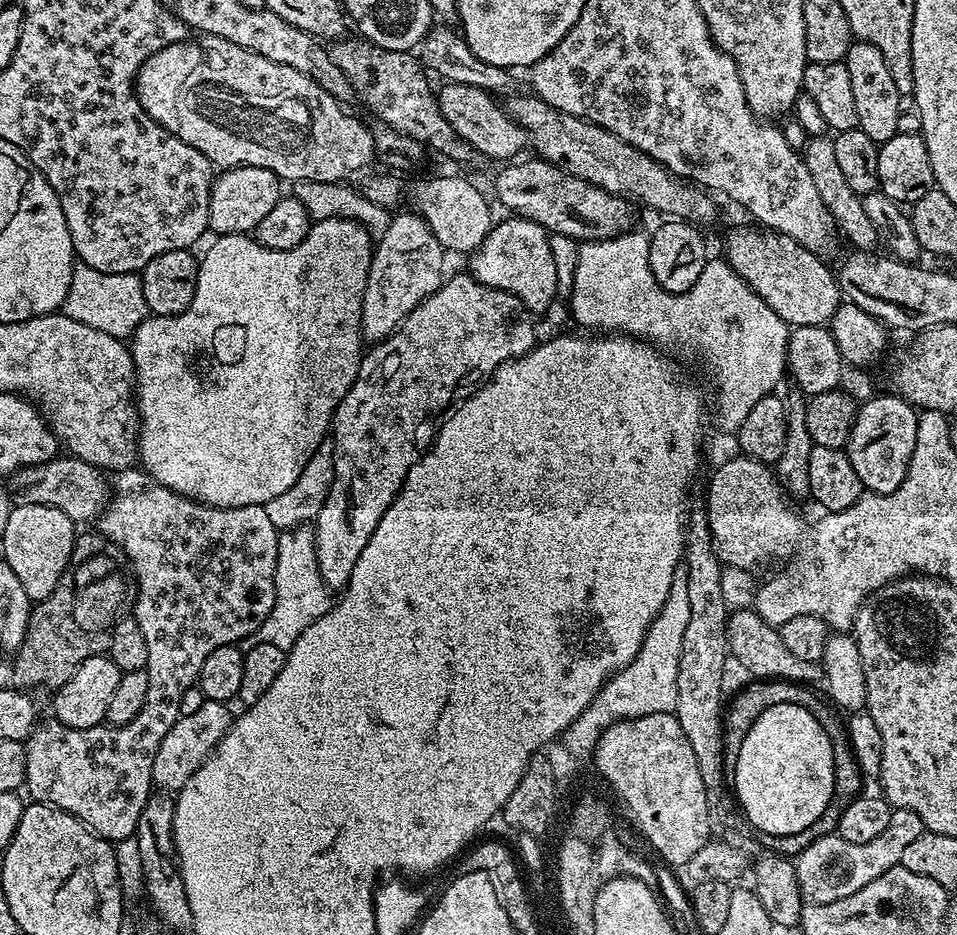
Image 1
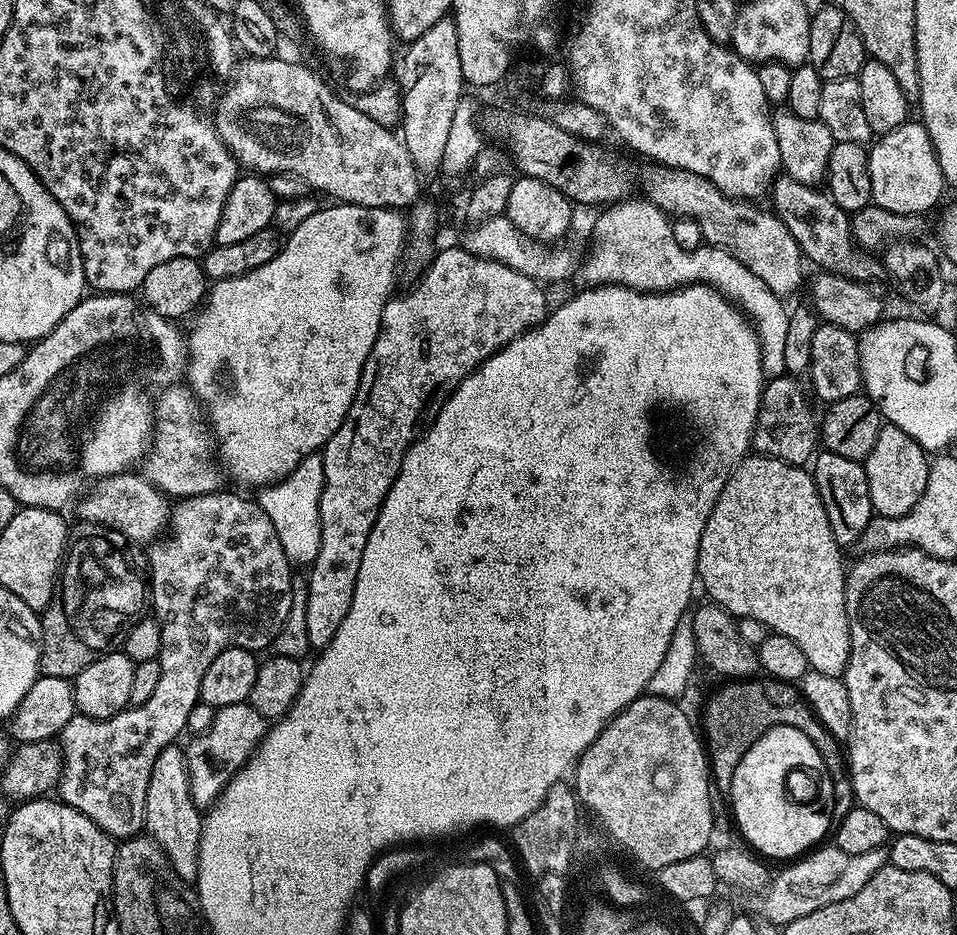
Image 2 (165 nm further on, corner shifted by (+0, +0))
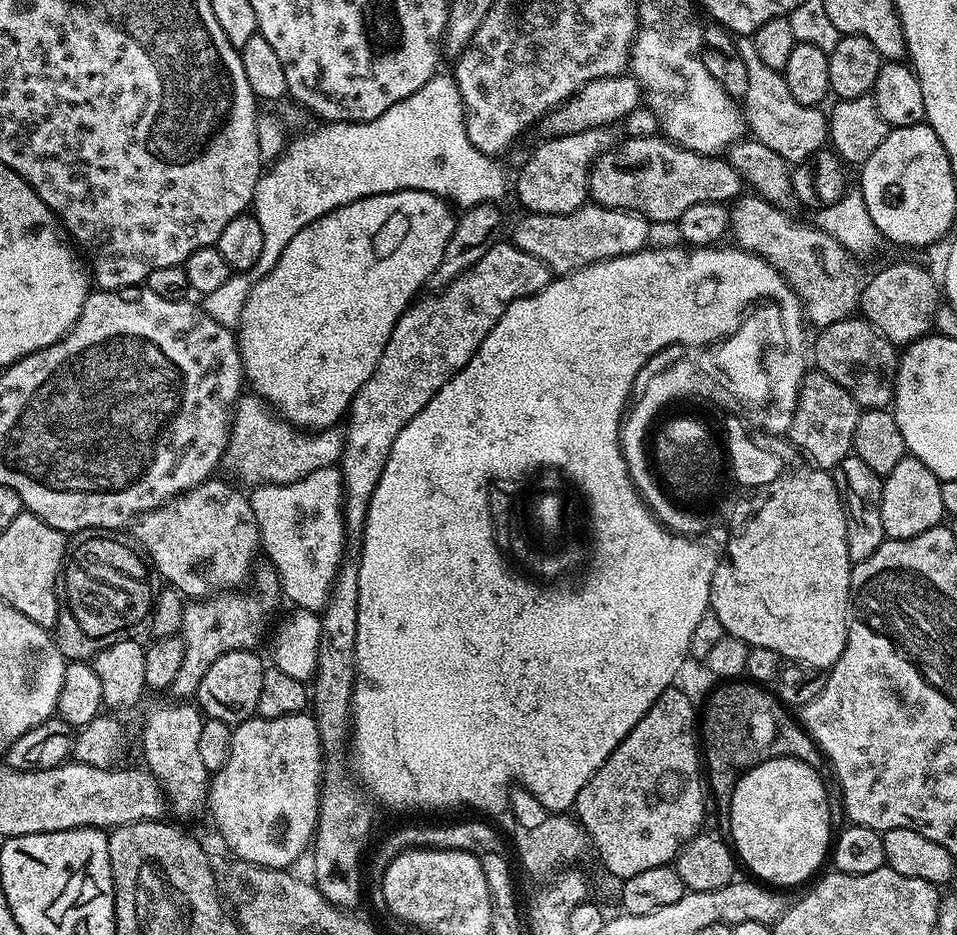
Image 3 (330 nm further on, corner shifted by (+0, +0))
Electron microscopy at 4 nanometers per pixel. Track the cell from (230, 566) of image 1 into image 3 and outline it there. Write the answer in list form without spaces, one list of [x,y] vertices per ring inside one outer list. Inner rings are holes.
[[[264,562],[262,564],[260,569],[258,569],[259,567],[255,569],[255,572],[257,571],[256,592],[220,590],[215,594],[209,594],[203,598],[196,598],[191,602],[185,603],[184,617],[182,618],[182,626],[180,627],[180,636],[184,642],[184,657],[182,658],[182,667],[178,669],[178,678],[174,678],[170,689],[171,695],[176,695],[173,697],[195,697],[198,686],[202,682],[204,675],[206,675],[206,670],[210,670],[210,666],[214,662],[218,662],[218,658],[222,658],[222,654],[259,649],[259,644],[264,640],[263,632],[267,630],[268,623],[271,622],[272,615],[275,614],[280,600],[282,604],[280,575],[277,574],[275,568],[270,563]]]

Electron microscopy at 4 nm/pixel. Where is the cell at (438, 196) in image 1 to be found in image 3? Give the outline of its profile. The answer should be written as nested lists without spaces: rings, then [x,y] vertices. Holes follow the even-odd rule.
[[[585,202],[581,208],[570,214],[538,214],[537,212],[524,214],[524,217],[513,226],[510,240],[518,250],[526,250],[526,254],[534,254],[538,262],[548,267],[549,273],[561,277],[578,272],[587,264],[597,264],[615,256],[629,256],[635,252],[645,251],[648,244],[649,223],[647,218],[636,212],[623,212],[617,208],[603,208],[595,202]]]

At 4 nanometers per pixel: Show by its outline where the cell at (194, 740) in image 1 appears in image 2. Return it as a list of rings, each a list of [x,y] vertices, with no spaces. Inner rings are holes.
[[[247,702],[216,709],[216,717],[210,730],[202,736],[195,737],[191,741],[193,744],[187,745],[186,748],[190,792],[197,808],[211,809],[220,800],[227,785],[251,759],[269,727],[269,721]]]

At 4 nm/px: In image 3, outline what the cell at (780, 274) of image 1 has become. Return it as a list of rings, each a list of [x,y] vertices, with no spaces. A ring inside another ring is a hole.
[[[888,264],[881,272],[876,272],[868,280],[868,285],[858,292],[858,312],[869,324],[873,324],[891,344],[907,346],[913,340],[929,335],[933,327],[933,311],[938,304],[938,284],[924,268],[916,264]]]

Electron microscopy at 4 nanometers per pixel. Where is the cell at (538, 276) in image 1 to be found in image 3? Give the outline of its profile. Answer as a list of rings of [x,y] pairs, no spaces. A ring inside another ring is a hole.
[[[595,128],[569,136],[545,139],[528,156],[516,176],[516,196],[528,212],[538,214],[570,214],[589,199],[588,174],[594,159],[613,147],[611,131]]]

